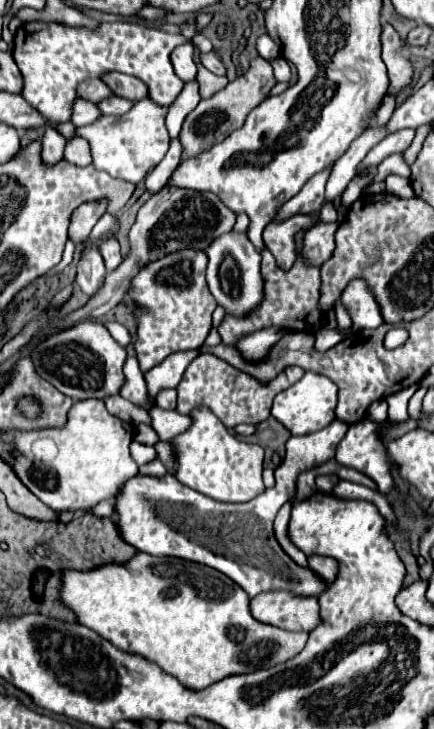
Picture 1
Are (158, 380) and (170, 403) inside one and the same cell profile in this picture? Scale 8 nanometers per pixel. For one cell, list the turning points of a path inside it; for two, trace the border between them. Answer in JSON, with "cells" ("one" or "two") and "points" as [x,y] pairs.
{"cells":"two","points":[[154,404],[157,395],[162,390],[176,389]]}

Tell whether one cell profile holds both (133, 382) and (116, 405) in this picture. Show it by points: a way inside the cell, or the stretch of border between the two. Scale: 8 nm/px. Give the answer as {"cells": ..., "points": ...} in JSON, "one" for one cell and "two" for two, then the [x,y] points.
{"cells":"two","points":[[119,394],[122,398],[132,402],[132,404],[149,411]]}

